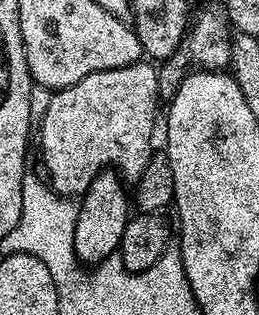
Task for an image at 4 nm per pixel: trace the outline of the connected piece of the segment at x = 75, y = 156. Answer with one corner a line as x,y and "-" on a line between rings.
140,59
136,65
121,69
106,69
93,75
85,75
77,83
64,89
56,89
47,101
43,122
39,125
39,149
43,152
43,165
51,176
50,184
55,193
82,195
90,188
91,182
104,172
106,165
116,165
119,169
131,169
147,164
153,146
151,136
155,133
155,112
161,109
157,79
159,74
154,64

